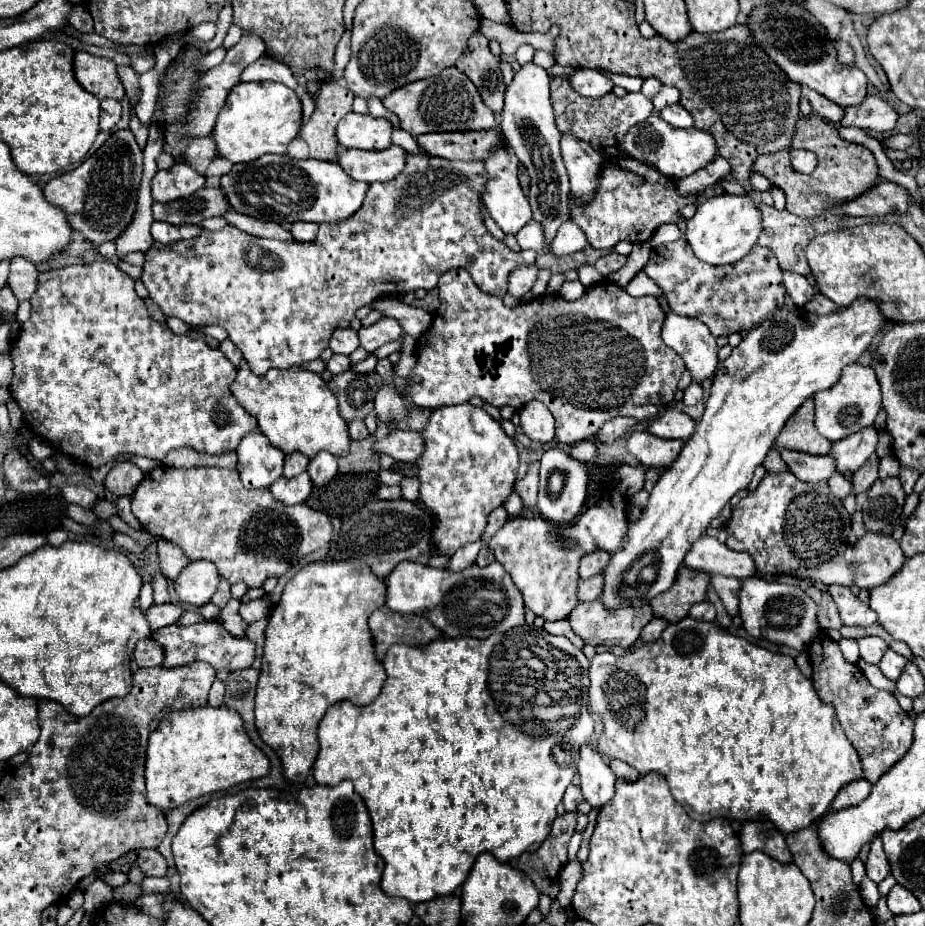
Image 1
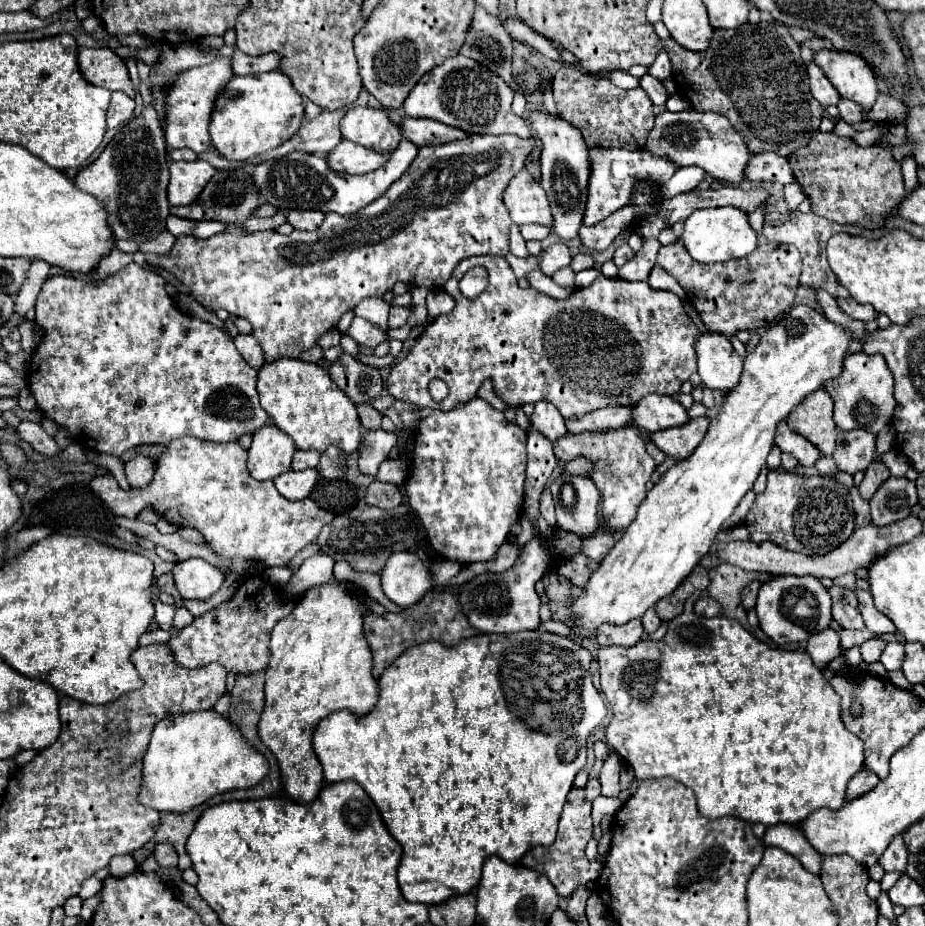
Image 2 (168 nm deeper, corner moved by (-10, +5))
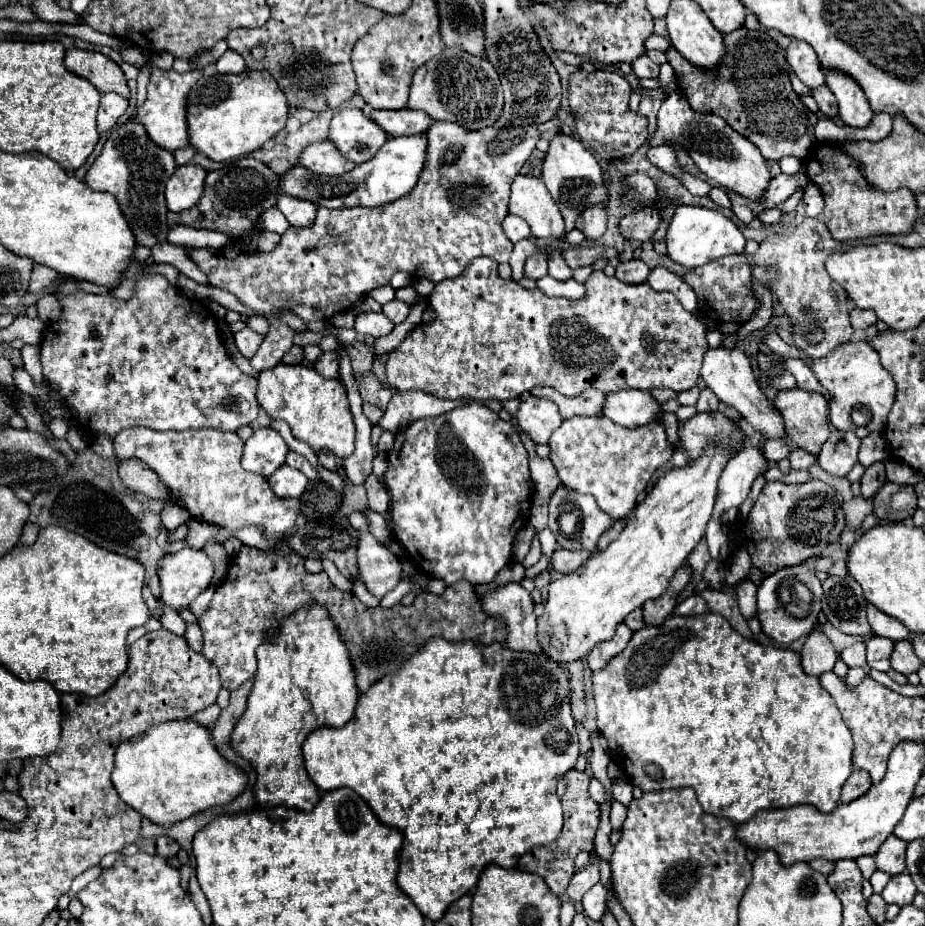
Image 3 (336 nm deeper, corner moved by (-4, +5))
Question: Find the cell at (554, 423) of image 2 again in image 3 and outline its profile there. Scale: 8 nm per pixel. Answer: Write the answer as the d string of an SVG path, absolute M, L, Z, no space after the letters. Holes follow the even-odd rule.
M528 397L518 409L518 427L524 429L534 443L548 443L550 435L562 425L556 405L548 399Z

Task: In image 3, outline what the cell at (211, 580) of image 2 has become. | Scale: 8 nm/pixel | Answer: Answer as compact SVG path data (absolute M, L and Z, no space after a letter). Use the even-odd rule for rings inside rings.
M184 547L158 561L158 577L162 585L162 603L178 611L188 607L210 585L214 565L204 551Z

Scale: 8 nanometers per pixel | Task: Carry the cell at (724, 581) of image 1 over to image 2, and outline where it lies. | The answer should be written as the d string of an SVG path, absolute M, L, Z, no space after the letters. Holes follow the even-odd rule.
M752 581L750 585L744 587L744 591L742 591L742 603L744 603L746 609L752 609L756 605L758 589L760 589L760 581Z

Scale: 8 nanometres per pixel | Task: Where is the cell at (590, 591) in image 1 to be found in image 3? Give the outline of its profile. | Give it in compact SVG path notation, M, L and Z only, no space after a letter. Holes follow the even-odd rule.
M556 549L552 553L552 571L560 573L560 575L568 575L572 571L576 571L580 565L584 565L584 561L588 561L592 553L588 551L568 551L568 549Z

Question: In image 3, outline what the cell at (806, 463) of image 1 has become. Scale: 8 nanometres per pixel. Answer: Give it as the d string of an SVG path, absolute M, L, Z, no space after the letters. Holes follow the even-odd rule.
M708 349L704 353L704 361L702 361L702 371L700 377L704 381L704 385L708 389L714 391L714 395L724 401L726 405L732 405L738 413L742 413L742 417L756 429L760 431L766 439L786 439L786 431L784 431L784 419L778 413L776 405L762 393L762 389L758 387L756 379L754 379L754 371L750 365L750 359L738 351L738 349Z

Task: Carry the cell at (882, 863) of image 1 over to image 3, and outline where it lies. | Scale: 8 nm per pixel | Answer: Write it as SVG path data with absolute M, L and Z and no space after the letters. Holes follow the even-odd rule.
M896 835L888 837L884 841L884 845L878 849L878 853L874 855L874 861L876 861L876 867L888 875L898 875L906 869L906 863L904 863L904 855L906 855L906 841L898 839Z

